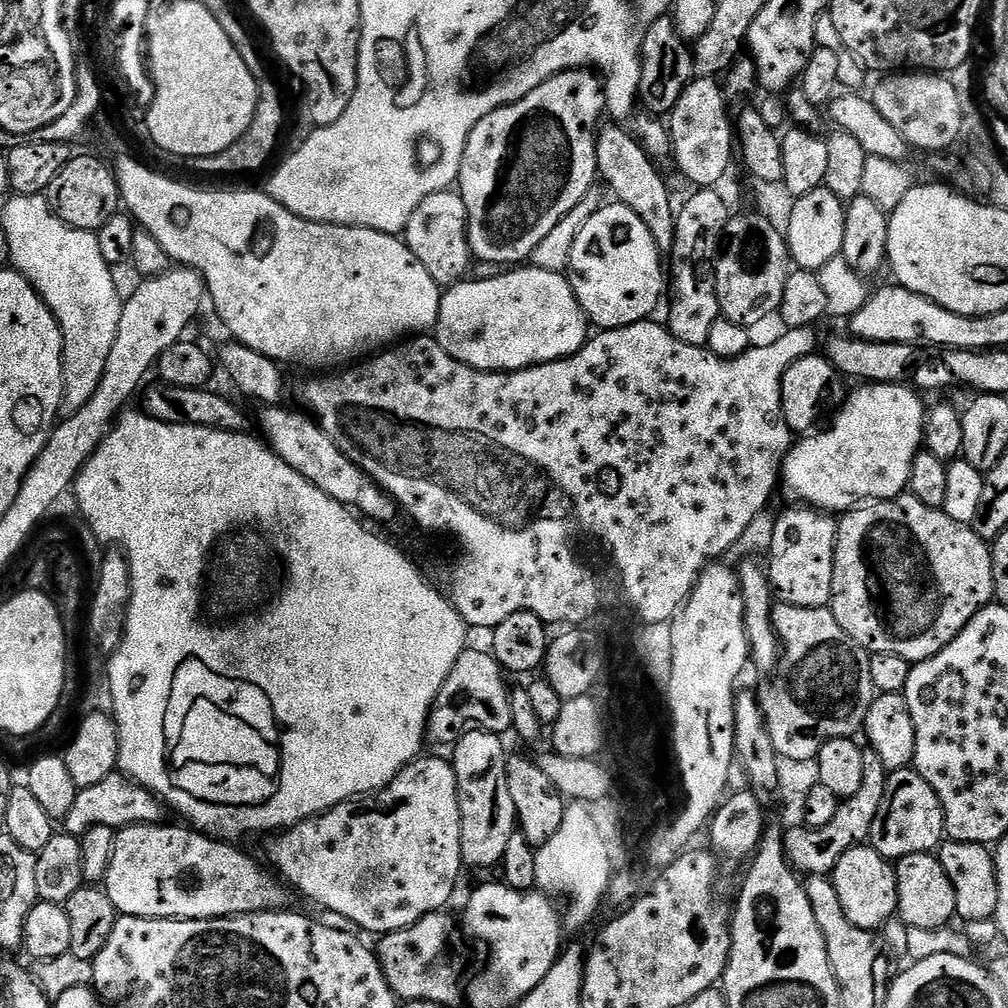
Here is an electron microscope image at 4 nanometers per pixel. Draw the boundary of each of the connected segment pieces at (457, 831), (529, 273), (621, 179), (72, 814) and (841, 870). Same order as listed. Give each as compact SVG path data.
M426 756L413 760L387 788L371 796L350 800L347 804L342 804L330 812L324 812L321 816L311 816L309 820L304 820L287 829L283 834L277 835L273 839L277 840L272 844L272 864L280 871L279 879L289 889L290 887L297 888L306 899L313 900L318 907L325 908L326 911L333 912L334 915L341 916L342 919L349 920L352 924L357 924L364 932L376 932L375 934L397 932L414 926L424 916L439 913L443 909L440 907L451 898L452 891L455 890L456 883L460 880L460 872L462 873L462 822L460 821L456 771L447 759L439 760L436 756Z
M516 266L498 278L486 281L465 278L460 283L451 285L441 298L441 308L438 310L438 318L434 327L434 339L440 343L442 350L446 350L446 354L450 354L455 360L471 368L477 368L483 372L517 372L523 368L532 368L535 364L549 364L552 360L565 360L567 356L574 355L588 343L590 339L588 328L590 329L590 321L584 315L582 306L572 289L572 284L564 272L551 272L535 266Z
M612 122L609 128L604 126L599 129L596 137L597 173L602 180L608 183L609 190L616 195L613 197L619 203L625 204L630 210L634 210L634 214L638 214L638 218L642 218L642 222L646 222L646 230L650 230L650 238L654 238L654 246L658 246L660 253L671 253L674 246L674 234L676 233L676 212L674 211L674 204L672 208L672 196L668 193L668 184L664 181L663 174L656 169L657 161L649 156L635 135L629 129L627 132L624 128L627 127Z
M123 774L107 776L98 786L79 789L67 817L62 820L63 831L77 838L84 836L94 826L110 826L117 830L135 824L165 823L166 805L149 788L143 788L135 780Z
M853 846L836 863L836 869L831 872L830 879L838 890L838 902L842 902L842 910L850 922L869 934L875 933L888 919L897 915L896 910L896 870L893 861L882 858L871 846Z

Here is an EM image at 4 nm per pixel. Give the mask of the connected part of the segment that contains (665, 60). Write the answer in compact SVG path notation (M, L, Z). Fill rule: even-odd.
M671 15L651 21L644 30L644 47L640 58L639 103L645 113L657 118L667 117L674 110L684 85L692 76L692 57L689 45L678 34Z

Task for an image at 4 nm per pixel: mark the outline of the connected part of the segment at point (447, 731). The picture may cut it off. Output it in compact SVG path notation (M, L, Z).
M466 650L458 658L454 670L449 674L444 689L436 695L426 729L427 735L441 740L447 746L455 745L466 730L504 734L512 728L512 699L508 694L506 673L491 651L472 652Z

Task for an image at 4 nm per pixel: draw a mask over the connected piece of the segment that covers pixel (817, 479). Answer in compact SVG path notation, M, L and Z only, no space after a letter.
M864 384L857 388L849 400L847 397L839 405L832 428L821 436L808 434L793 443L782 465L782 492L784 488L785 498L792 500L788 502L825 514L843 514L865 502L898 500L908 492L912 463L924 443L926 404L912 389L900 384Z

